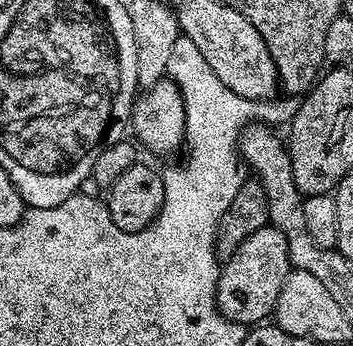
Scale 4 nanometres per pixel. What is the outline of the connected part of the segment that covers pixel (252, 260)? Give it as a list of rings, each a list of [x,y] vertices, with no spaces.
[[[265,226],[254,230],[234,250],[230,259],[223,261],[216,287],[216,305],[227,320],[245,326],[259,326],[275,313],[282,282],[293,269],[286,250],[286,238],[277,228]]]

